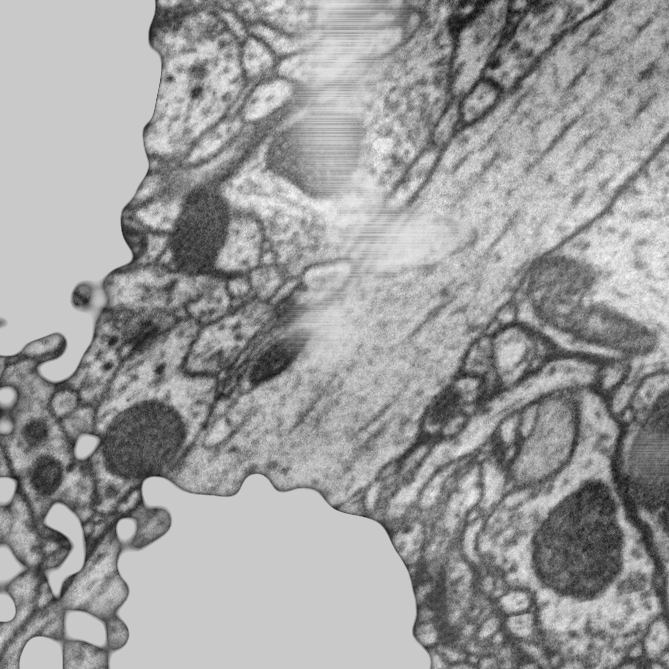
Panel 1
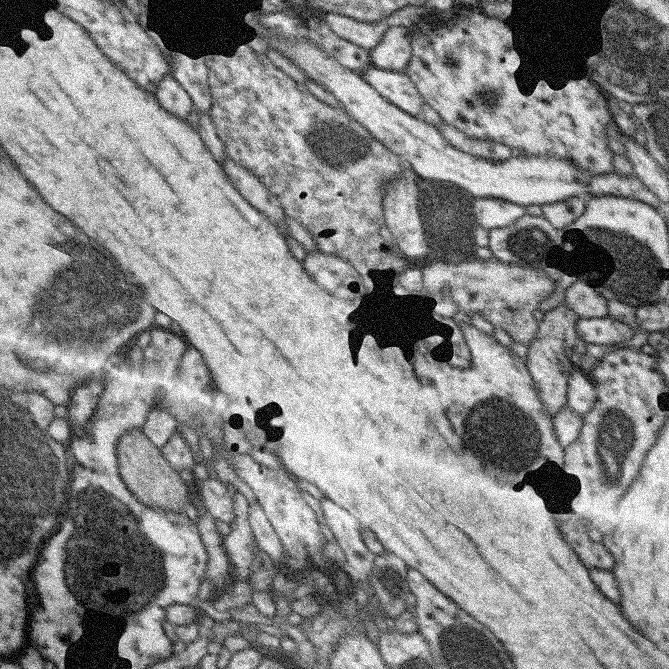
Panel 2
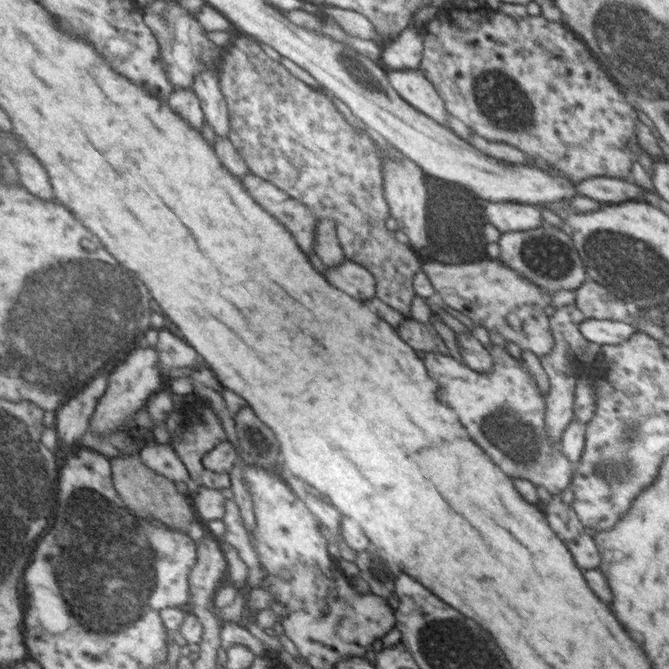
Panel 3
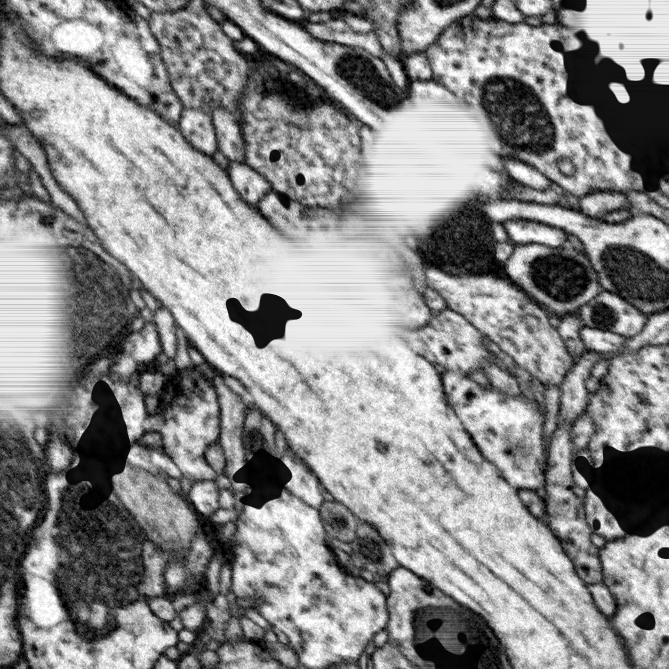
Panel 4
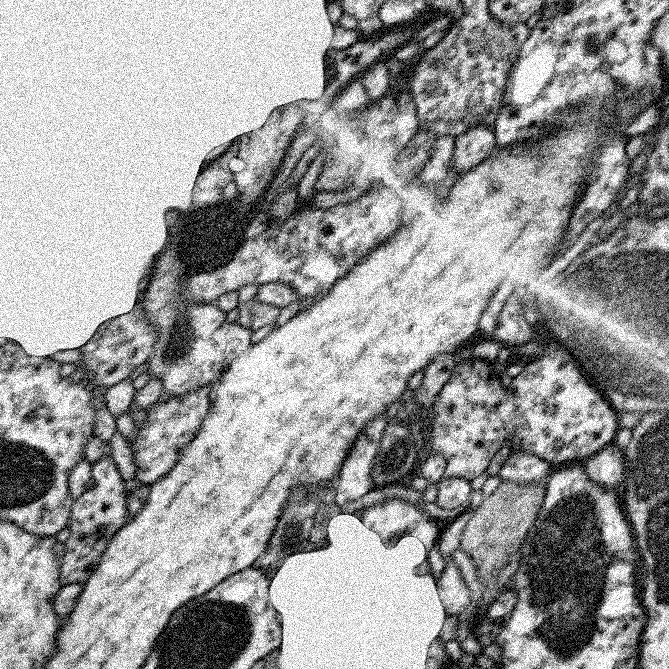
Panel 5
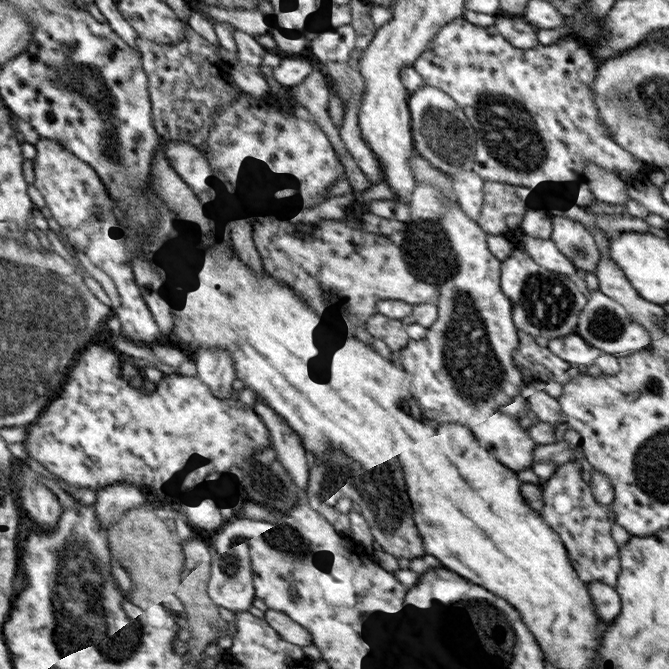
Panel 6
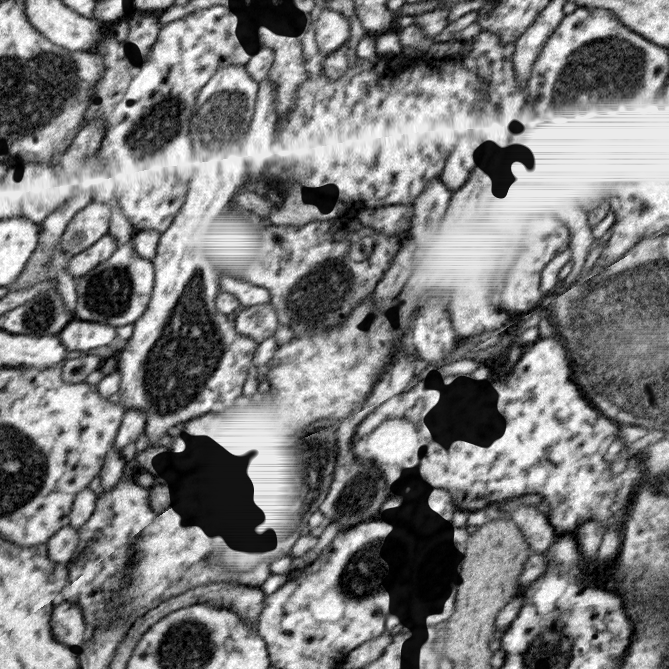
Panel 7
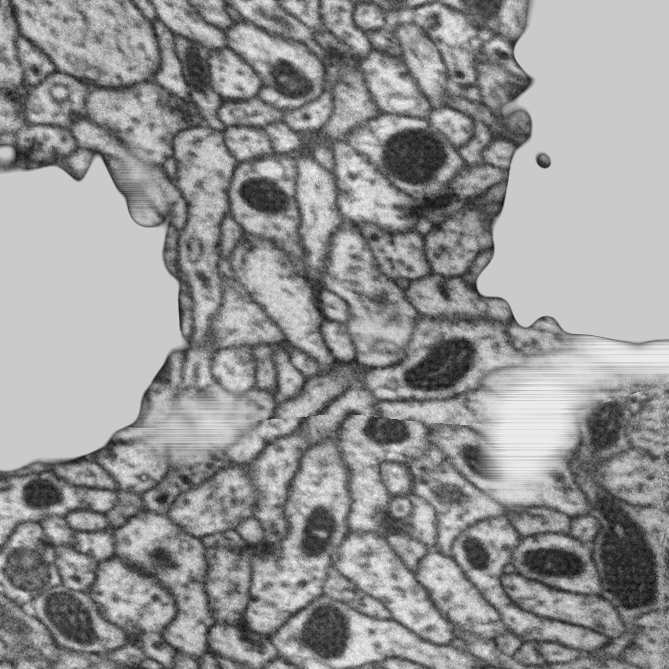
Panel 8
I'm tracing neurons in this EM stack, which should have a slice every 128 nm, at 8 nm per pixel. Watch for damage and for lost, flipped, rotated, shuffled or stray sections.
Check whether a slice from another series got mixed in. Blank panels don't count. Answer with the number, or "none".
8

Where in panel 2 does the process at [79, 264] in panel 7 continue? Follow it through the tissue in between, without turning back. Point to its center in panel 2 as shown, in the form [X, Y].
[493, 214]

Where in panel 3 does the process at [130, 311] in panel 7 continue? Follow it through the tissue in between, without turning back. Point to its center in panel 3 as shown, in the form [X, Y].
[548, 256]

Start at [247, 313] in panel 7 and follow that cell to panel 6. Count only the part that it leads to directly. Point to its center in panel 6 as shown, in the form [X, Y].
[394, 333]

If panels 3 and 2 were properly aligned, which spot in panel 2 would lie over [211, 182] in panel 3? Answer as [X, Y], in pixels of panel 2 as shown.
[201, 182]

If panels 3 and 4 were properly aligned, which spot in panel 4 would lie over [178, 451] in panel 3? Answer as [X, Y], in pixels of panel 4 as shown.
[169, 441]

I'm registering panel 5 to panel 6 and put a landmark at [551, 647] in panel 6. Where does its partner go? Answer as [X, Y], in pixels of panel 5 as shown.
[127, 651]

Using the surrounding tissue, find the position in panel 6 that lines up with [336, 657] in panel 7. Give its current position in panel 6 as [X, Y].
[330, 642]

